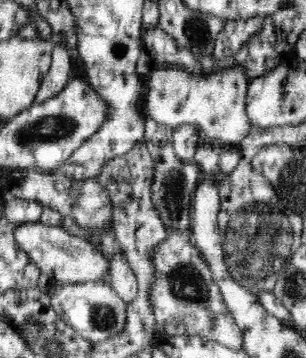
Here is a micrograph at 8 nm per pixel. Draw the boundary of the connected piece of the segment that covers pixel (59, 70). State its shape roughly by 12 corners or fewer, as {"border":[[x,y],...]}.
{"border":[[53,47],[50,71],[34,101],[43,103],[75,79],[70,51]]}

